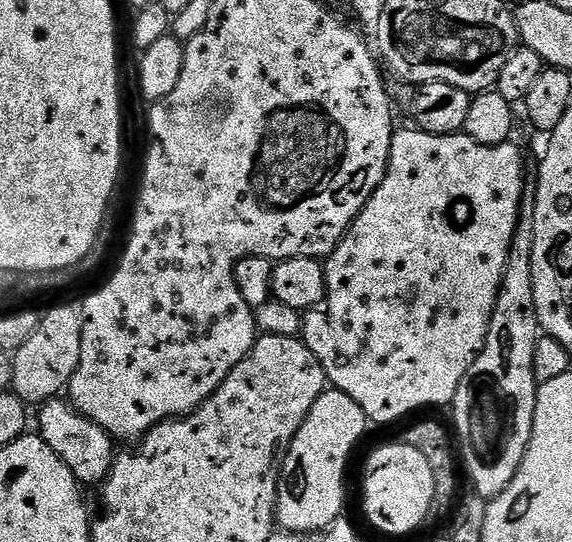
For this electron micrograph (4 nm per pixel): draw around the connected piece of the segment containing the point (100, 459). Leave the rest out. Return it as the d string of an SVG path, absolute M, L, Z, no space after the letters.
M68 400L46 401L36 410L35 425L36 421L41 428L38 429L39 435L45 440L47 447L51 447L51 451L55 451L55 455L59 455L59 459L63 459L67 467L71 467L71 475L75 475L75 479L82 486L100 486L109 476L115 460L114 438L110 437L107 431L103 431L103 427L99 427L94 421L78 413Z

